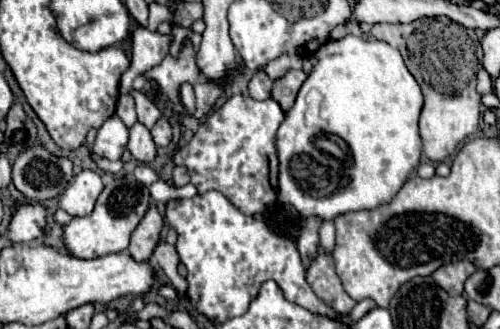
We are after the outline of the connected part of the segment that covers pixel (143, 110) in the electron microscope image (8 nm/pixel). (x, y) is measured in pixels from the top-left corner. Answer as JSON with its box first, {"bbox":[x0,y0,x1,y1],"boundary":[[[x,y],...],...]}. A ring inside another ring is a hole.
{"bbox":[133,92,161,130],"boundary":[[[133,92],[133,98],[135,98],[135,104],[137,104],[137,116],[139,116],[139,122],[143,122],[143,124],[151,130],[153,124],[159,120],[161,112],[155,108],[153,100],[149,100],[143,92]]]}

